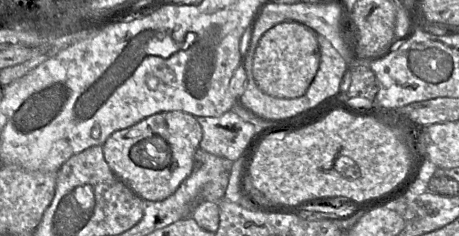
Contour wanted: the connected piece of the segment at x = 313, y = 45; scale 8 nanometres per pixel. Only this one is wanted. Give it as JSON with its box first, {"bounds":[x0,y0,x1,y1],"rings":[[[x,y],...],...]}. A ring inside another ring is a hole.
{"bounds":[252,22,320,99],"rings":[[[283,22],[266,31],[260,38],[252,57],[252,74],[264,93],[282,99],[303,96],[319,68],[320,46],[317,36],[305,25]]]}

